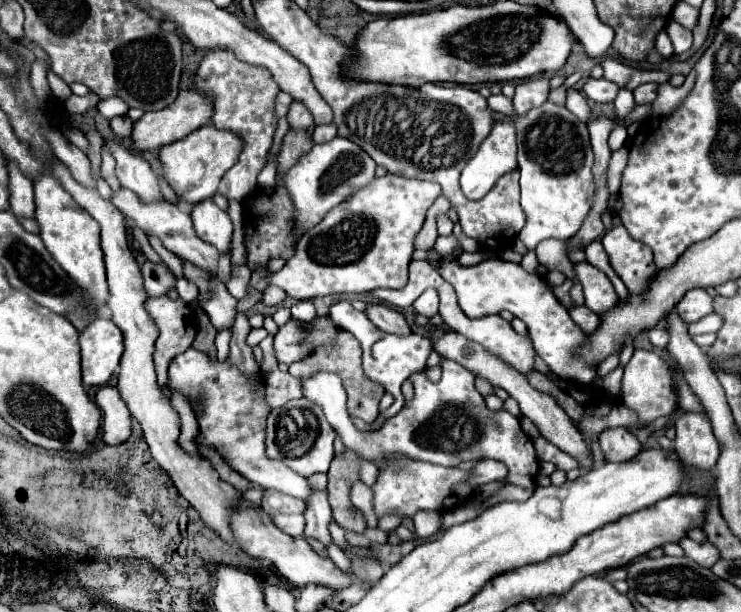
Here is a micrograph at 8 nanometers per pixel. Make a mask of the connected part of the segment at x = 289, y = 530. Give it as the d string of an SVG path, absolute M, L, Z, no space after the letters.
M278 514L278 516L274 516L274 522L276 522L276 526L280 526L280 530L284 530L290 536L302 536L304 524L306 524L304 516L298 516L298 514L294 514L294 516Z

